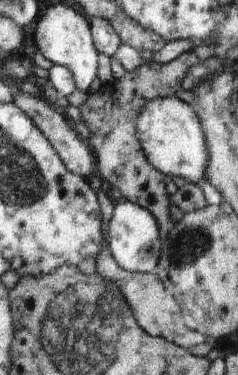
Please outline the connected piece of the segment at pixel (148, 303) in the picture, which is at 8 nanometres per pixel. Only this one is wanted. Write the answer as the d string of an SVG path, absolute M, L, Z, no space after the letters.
M102 212L102 235L107 240L103 250L96 258L95 272L105 277L107 281L112 281L121 289L121 293L128 301L130 308L133 309L133 315L137 319L137 323L150 336L162 337L168 342L174 343L182 348L190 348L194 344L202 344L203 342L211 341L198 331L192 331L182 320L181 310L174 300L174 297L164 288L162 281L155 275L150 273L131 273L121 269L113 256L110 254L108 247L108 223L112 212Z

